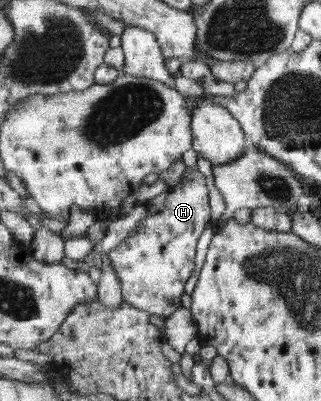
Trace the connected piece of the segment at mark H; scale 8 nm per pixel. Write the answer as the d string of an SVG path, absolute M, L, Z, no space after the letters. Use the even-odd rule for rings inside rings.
M186 168L181 182L174 188L169 186L148 206L149 217L145 217L133 236L125 239L115 250L109 252L108 258L113 271L123 284L124 302L133 304L139 310L168 317L183 306L183 297L187 281L196 268L196 255L199 239L207 226L211 225L211 206L209 206L208 180L198 168Z

